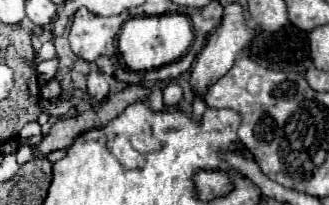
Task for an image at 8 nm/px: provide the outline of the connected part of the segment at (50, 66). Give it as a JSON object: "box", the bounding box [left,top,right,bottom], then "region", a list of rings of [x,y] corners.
{"box":[37,60,57,81],"region":[[[47,60],[37,66],[38,76],[45,81],[49,81],[55,77],[55,70],[57,70],[57,60]]]}

